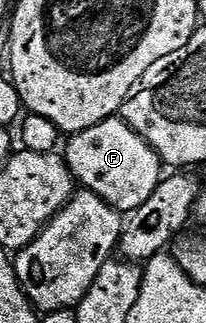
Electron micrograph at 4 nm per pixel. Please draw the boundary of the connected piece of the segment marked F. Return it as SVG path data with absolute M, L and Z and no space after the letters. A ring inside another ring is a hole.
M122 117L106 118L93 128L85 128L79 134L66 139L65 157L76 183L84 190L91 190L101 200L120 212L141 208L158 188L165 174L159 154ZM164 170L164 171L163 171Z

